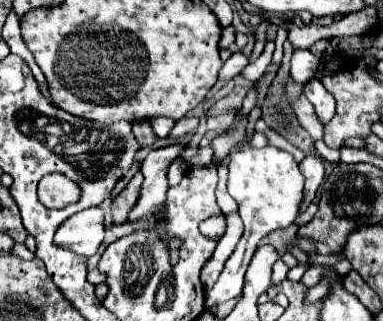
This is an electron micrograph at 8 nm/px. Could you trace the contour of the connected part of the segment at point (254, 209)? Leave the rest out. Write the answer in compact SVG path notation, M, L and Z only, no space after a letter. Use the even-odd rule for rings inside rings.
M245 138L245 140L237 142L229 152L227 190L239 204L239 216L245 224L245 232L243 232L235 252L227 260L219 280L207 292L209 304L239 296L243 290L243 276L245 276L249 258L253 256L253 250L259 244L259 240L265 234L279 230L279 228L287 228L295 222L295 218L299 214L299 204L303 198L303 174L299 172L297 162L289 152L279 150L275 146L253 148L251 140Z

